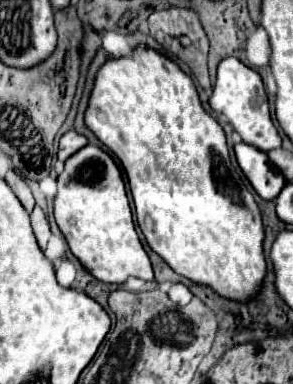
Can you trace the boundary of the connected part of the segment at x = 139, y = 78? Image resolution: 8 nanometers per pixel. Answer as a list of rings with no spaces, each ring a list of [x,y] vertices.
[[[137,44],[133,54],[107,58],[97,70],[85,110],[85,124],[121,160],[129,178],[137,224],[151,250],[177,274],[207,284],[225,298],[241,302],[253,298],[267,270],[261,212],[241,176],[231,168],[225,132],[217,120],[203,110],[191,76],[165,54]]]

